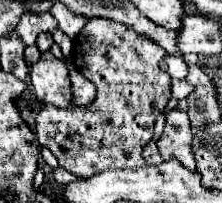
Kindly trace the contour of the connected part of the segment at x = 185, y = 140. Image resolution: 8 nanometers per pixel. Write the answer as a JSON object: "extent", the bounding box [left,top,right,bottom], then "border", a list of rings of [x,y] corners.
{"extent":[159,111,195,169],"border":[[[169,111],[167,113],[167,123],[165,123],[165,131],[159,139],[159,153],[163,159],[179,159],[183,163],[183,167],[187,169],[195,169],[195,157],[193,157],[193,147],[191,147],[191,127],[189,127],[189,119],[185,111]]]}

